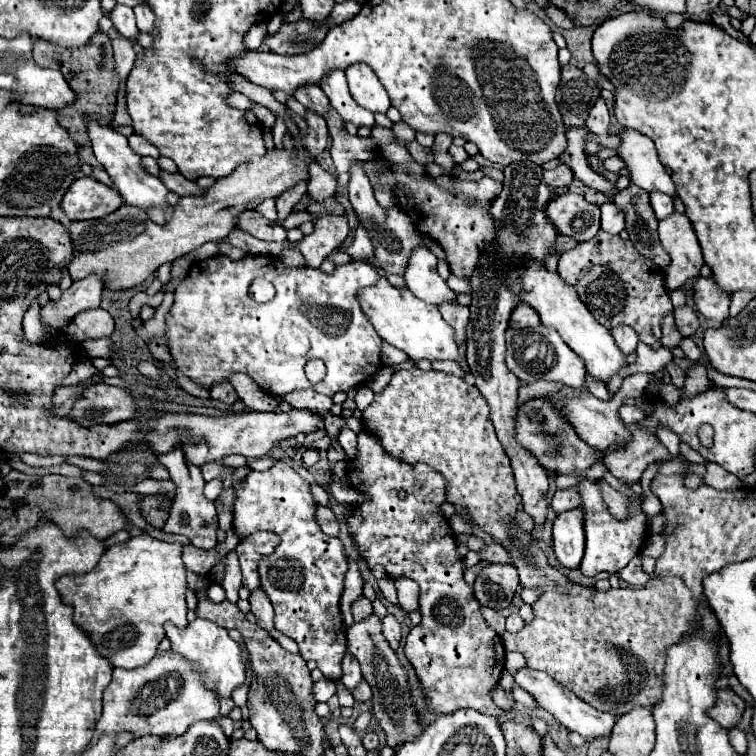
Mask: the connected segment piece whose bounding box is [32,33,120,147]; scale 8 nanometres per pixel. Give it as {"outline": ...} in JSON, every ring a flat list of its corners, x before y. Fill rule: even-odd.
{"outline":[[96,33,90,41,90,45,82,47,82,49,62,49,58,45,52,45,44,39,34,39,34,61,40,67,48,67,48,69,58,69,64,71,64,79,68,79,68,85,72,87,72,91,76,91,76,103,72,103,70,107,58,109,58,121,62,127,66,127,72,135,72,139,84,147,88,145,88,135,86,135,86,125,82,115,92,117,94,121,100,123,112,123,108,119,114,119,116,113,116,93,118,93,118,85,120,81,116,79,116,65,114,65,114,55,112,55,112,43,108,39,108,35,104,33]]}

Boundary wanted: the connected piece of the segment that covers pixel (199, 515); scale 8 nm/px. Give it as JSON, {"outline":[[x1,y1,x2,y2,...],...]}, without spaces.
{"outline":[[176,447,176,451,170,451,168,455,158,455,158,461,170,471,170,477,176,483,176,495,174,495,174,503,170,507,170,517,164,525,164,531,184,535,184,537,188,537,188,541,194,547,200,547,200,549,216,547,218,515,216,515,214,503,208,501,202,493,204,491,204,479,200,475,200,469,184,459,182,447]]}

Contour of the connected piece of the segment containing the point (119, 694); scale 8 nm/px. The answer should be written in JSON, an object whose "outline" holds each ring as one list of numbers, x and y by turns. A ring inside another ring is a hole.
{"outline":[[170,651,156,655,150,663,136,669,114,669,112,681,104,689,104,707,96,731,104,735,128,731,134,739,142,735,170,737,184,735,184,731,196,721,218,717,218,695,204,687,200,673,194,671,186,659]]}

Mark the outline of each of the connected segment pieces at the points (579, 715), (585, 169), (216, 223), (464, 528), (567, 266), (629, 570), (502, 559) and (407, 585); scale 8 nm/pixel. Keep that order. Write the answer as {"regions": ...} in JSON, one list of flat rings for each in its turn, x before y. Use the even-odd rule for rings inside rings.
{"regions":[[[522,667,522,669,516,671,514,679,516,679,516,683,518,683,522,689,526,689,526,691,536,699,536,703,538,703,540,707,544,707,550,715,554,715,556,721,562,723,568,731,576,731,576,733,584,735,586,739,592,739,592,737,606,737,606,735,612,733,614,715,596,711,594,707,590,707,588,703,584,703,582,699,578,699,570,689,566,689,564,685,560,685,558,681,554,681,548,673]],[[580,127,580,129,568,129,568,149,564,151,564,155,560,157,560,161,564,161,572,173,588,187,602,191,602,193,610,193,614,189,614,185,606,179,602,179,598,173,594,173,588,165,588,155,584,153,584,139,588,137,588,129]],[[306,111,306,131,298,131,298,137,292,137,292,147,296,153,276,147,266,151,262,157,252,157,248,163,236,167,228,177,218,179,204,195,180,197,180,203,172,209,172,219,166,225,156,225,150,221,146,211,140,207,122,205,118,211,102,219,92,221,72,221,68,233,74,245,74,259,68,265,72,281,86,279,88,275,98,275,110,291,124,291,144,283,150,275,158,271,160,265,172,263,174,259,194,251,196,247,208,241,222,241,236,227,240,211,256,209,264,199,276,199,298,181,308,179,308,163,316,159,328,141,328,127,324,117,314,111]],[[454,514,450,517,449,523,455,534,471,534,471,527,463,517]],[[598,231,594,239,578,243,572,251,560,255,558,273,568,285,576,287,580,299,606,329,628,325,648,347,660,339,660,321,668,311,672,311,672,303,664,287,660,267,642,257,630,241,622,241,618,235,606,231]],[[636,555,636,559,632,559,632,561,630,561,630,565,618,573,618,577,620,577,620,579,624,579,626,583,630,583,630,585,644,587,644,585,650,581,650,575,642,571,640,561,642,561,642,555]],[[492,543,484,551,480,551,480,557,490,563,512,563,512,557,508,557,508,551,504,551,504,547,500,547,496,543]],[[396,579,394,585,396,585,396,589,398,589,400,607,402,607,406,613,420,611,420,609,418,609,418,585,416,585,412,579]]]}

